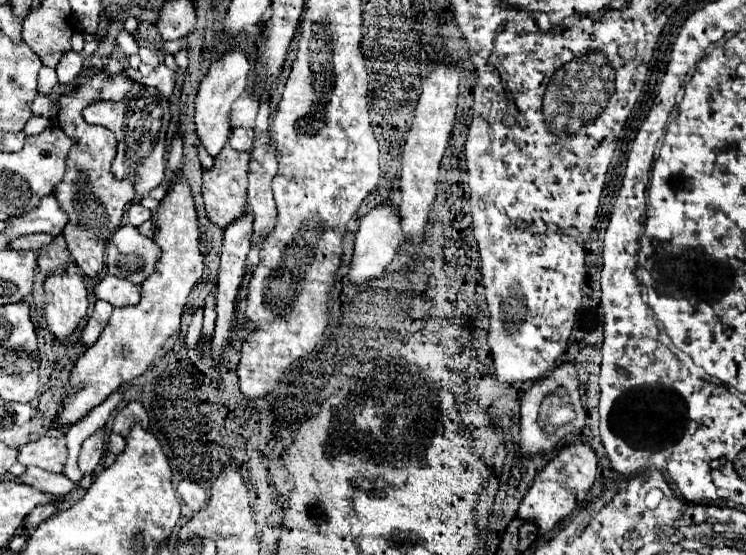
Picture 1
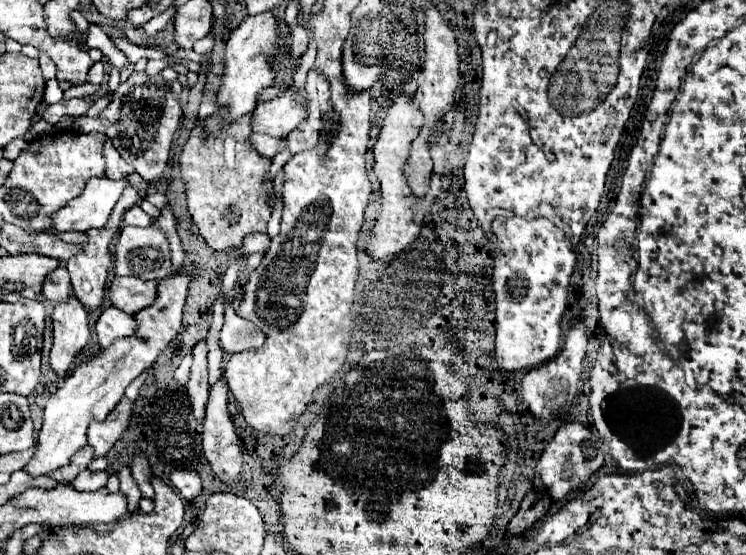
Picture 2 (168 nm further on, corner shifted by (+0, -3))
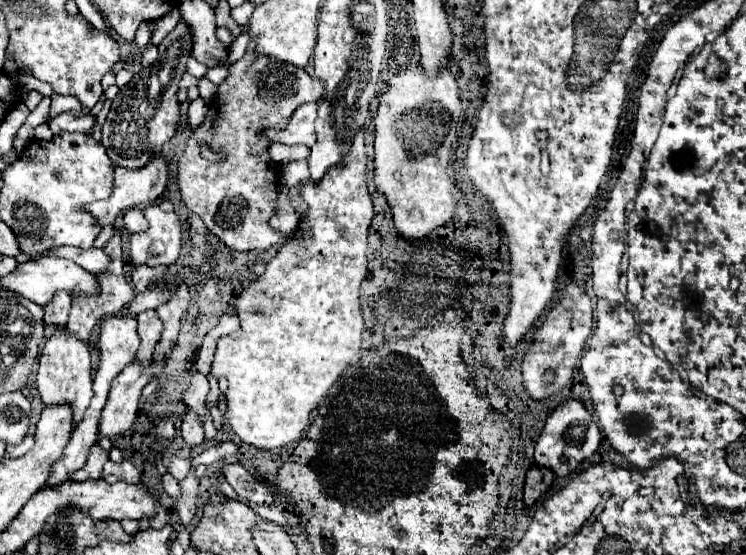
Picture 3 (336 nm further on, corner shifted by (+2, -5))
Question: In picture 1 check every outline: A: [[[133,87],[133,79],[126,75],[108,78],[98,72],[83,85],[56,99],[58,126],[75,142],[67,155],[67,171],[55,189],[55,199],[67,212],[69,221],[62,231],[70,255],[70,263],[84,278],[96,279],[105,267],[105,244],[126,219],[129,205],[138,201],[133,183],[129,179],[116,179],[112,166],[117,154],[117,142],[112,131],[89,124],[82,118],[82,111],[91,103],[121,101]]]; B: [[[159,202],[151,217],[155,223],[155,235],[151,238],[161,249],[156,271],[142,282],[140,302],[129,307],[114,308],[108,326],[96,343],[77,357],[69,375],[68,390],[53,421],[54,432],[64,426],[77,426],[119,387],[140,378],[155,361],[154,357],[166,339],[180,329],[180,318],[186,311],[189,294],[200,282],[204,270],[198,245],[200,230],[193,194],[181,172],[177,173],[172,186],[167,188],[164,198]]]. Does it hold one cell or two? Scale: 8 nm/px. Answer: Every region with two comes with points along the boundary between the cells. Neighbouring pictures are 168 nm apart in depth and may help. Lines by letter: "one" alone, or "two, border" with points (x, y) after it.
A: one
B: one

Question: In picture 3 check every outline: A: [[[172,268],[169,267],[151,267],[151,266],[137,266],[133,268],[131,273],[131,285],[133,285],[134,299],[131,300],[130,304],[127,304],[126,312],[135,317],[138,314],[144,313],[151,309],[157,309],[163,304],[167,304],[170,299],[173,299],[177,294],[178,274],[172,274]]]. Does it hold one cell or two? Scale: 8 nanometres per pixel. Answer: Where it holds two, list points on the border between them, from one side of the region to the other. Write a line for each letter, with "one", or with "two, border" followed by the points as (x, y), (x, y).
A: one

